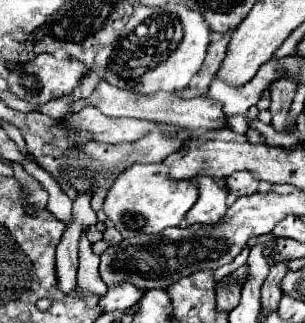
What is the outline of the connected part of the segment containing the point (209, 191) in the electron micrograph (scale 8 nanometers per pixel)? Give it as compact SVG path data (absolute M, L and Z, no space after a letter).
M198 176L194 180L200 188L200 198L198 198L198 204L194 204L194 208L186 214L188 226L218 224L228 210L228 204L226 204L228 192L220 184L216 184L214 180L210 180L206 176Z

